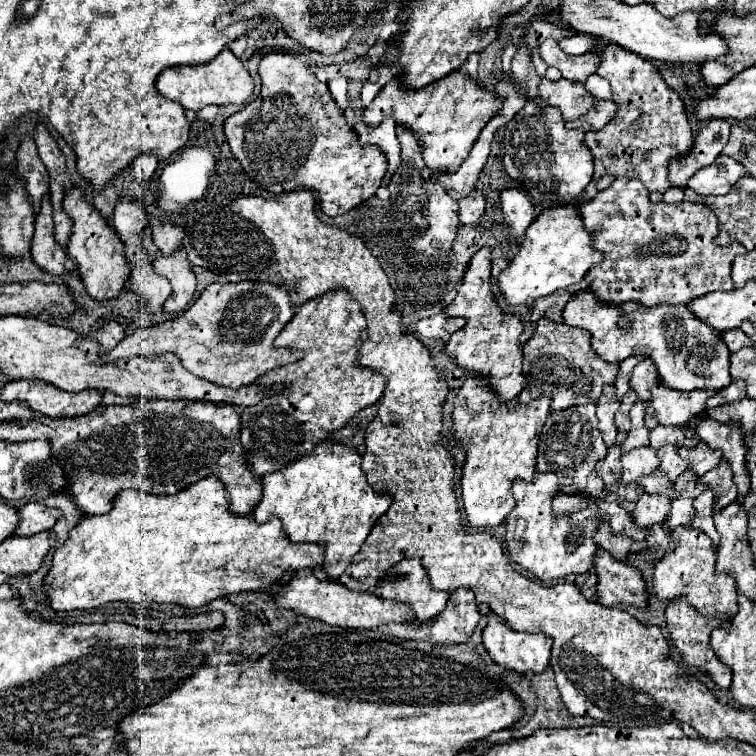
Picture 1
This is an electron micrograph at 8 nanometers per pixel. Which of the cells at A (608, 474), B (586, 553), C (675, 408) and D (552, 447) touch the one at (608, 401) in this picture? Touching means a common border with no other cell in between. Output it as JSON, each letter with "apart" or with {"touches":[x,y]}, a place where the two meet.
{"A":{"touches":[614,441]},"B":"apart","C":"apart","D":{"touches":[598,426]}}

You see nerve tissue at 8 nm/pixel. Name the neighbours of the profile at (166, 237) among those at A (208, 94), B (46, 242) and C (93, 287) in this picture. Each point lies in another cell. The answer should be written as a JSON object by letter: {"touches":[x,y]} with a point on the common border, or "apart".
{"A":"apart","B":"apart","C":"apart"}

